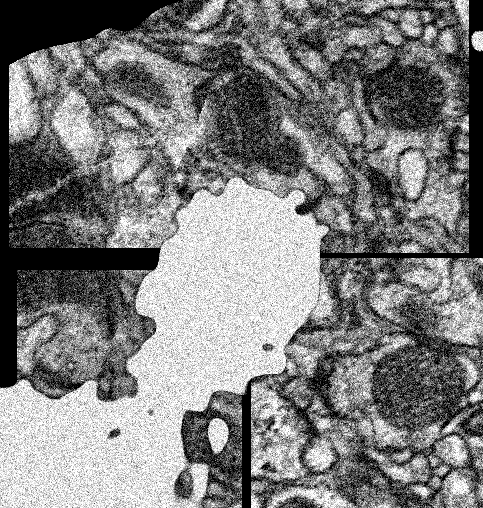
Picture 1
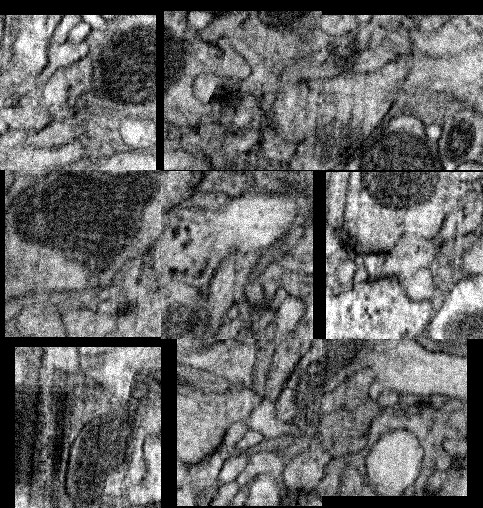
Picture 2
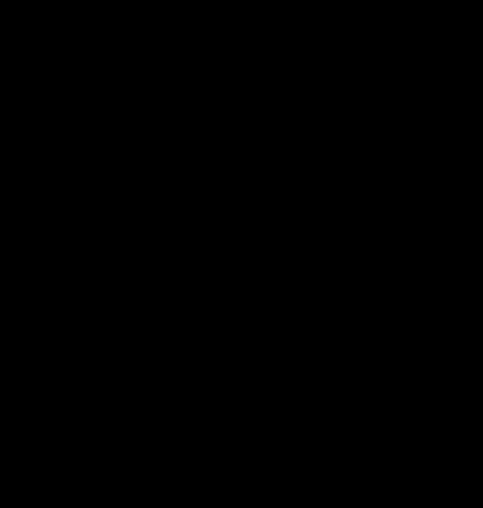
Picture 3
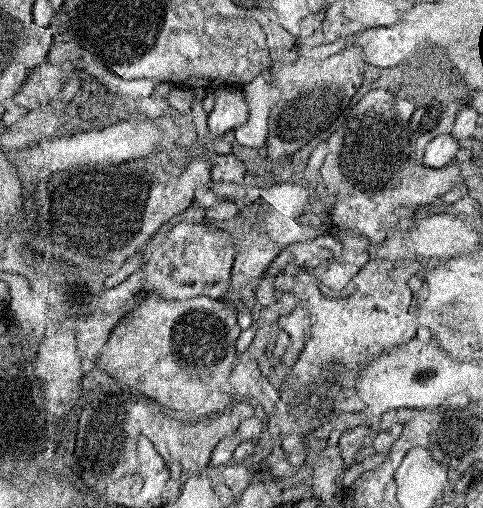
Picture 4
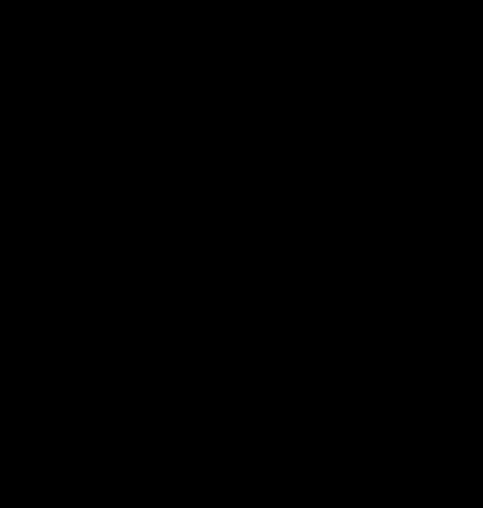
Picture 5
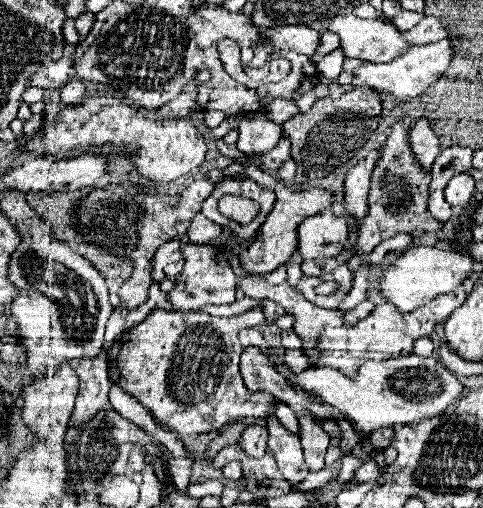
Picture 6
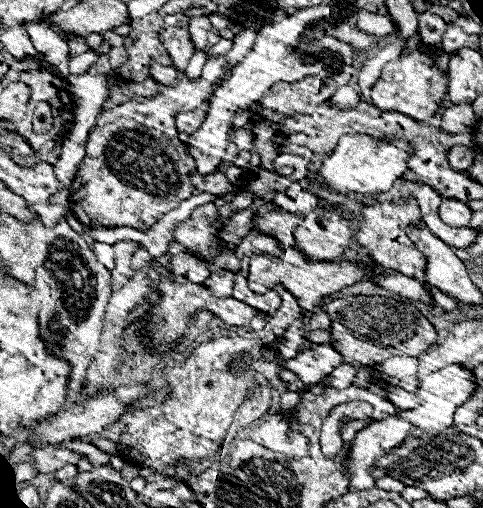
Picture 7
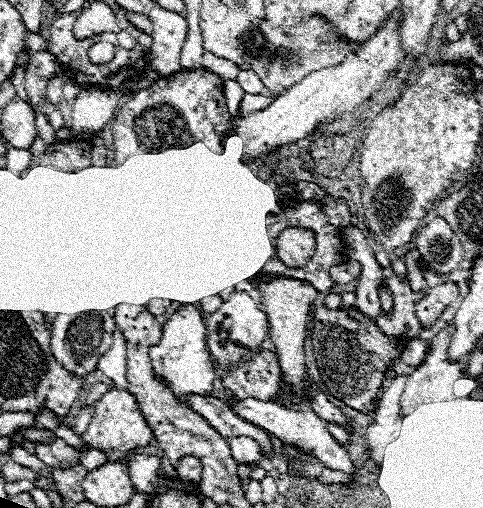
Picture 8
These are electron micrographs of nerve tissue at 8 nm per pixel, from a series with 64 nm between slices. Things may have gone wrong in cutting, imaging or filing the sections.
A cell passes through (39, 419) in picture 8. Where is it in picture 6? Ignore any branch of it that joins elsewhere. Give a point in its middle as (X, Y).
(477, 403)

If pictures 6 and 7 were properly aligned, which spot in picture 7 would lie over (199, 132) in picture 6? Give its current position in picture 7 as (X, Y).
(265, 396)

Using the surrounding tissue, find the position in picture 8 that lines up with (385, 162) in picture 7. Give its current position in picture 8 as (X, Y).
(184, 392)

